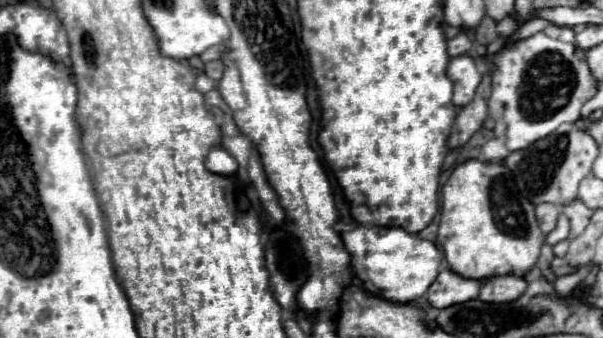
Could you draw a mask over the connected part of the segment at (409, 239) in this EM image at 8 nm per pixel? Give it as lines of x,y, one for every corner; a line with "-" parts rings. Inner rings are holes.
358,225
352,231
340,233
346,251
350,253
350,271
362,279
366,289
394,303
410,303
420,299
438,275
442,253
432,241
418,239
402,227
366,227

